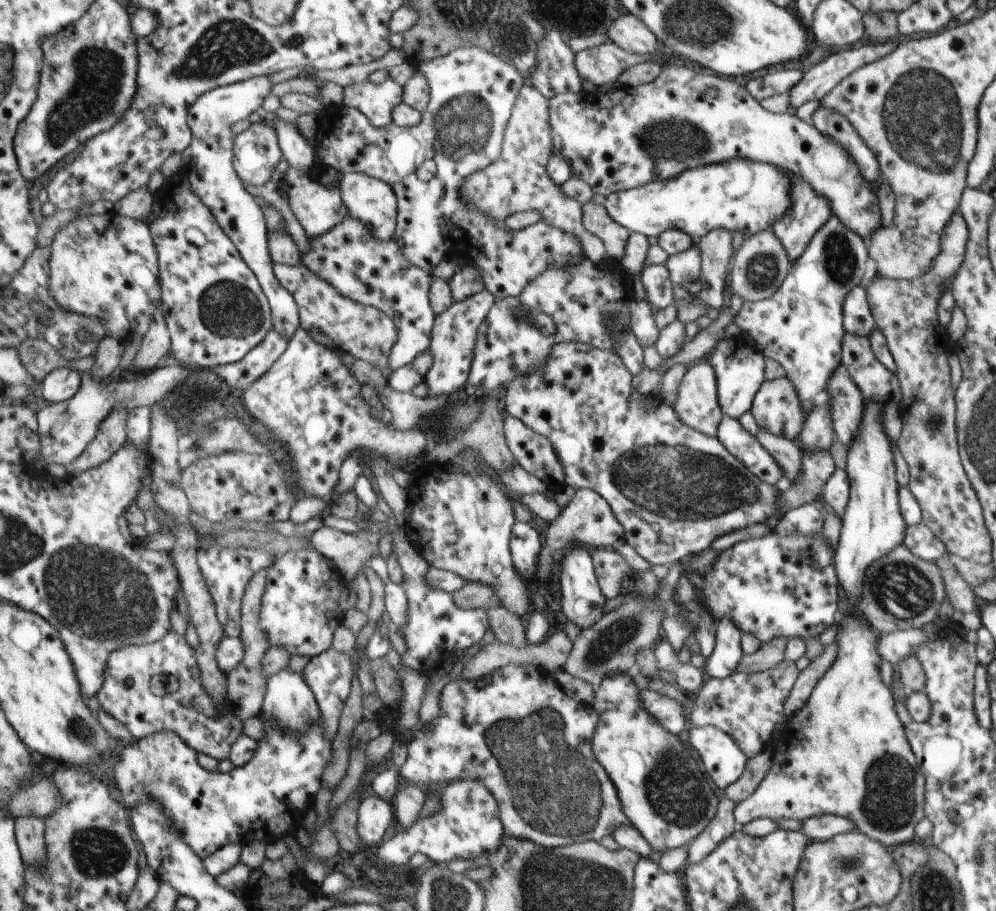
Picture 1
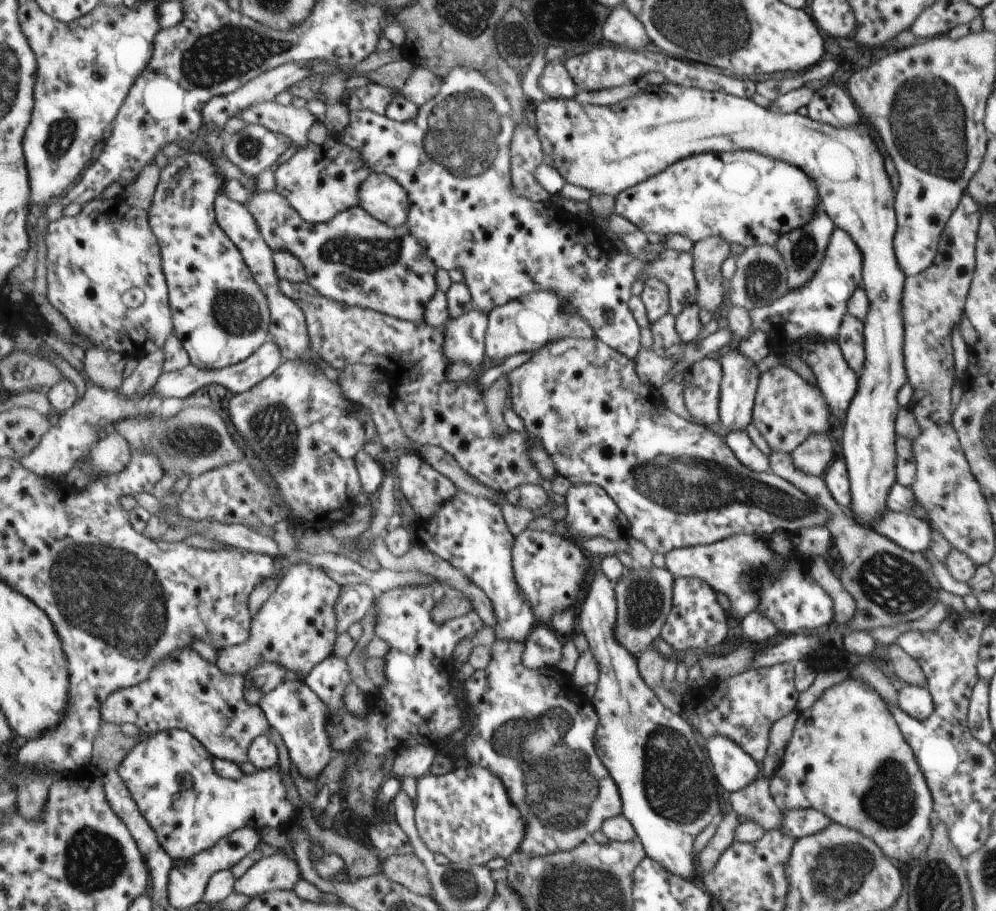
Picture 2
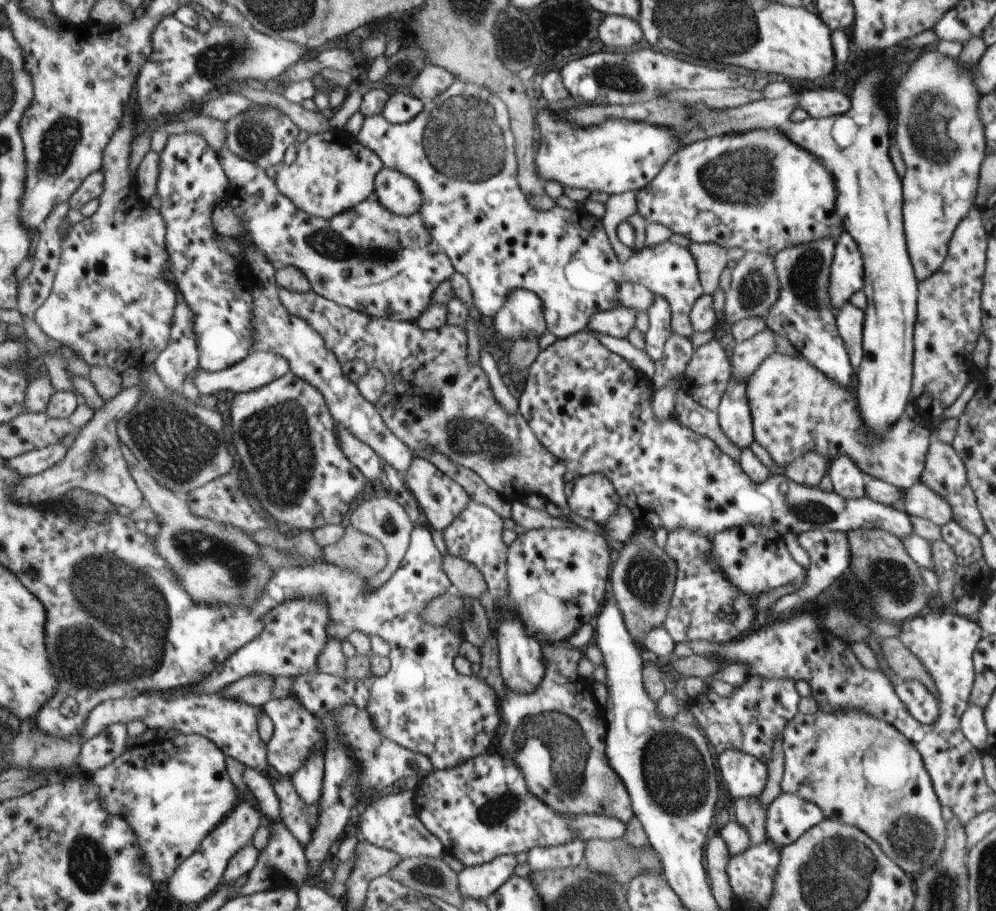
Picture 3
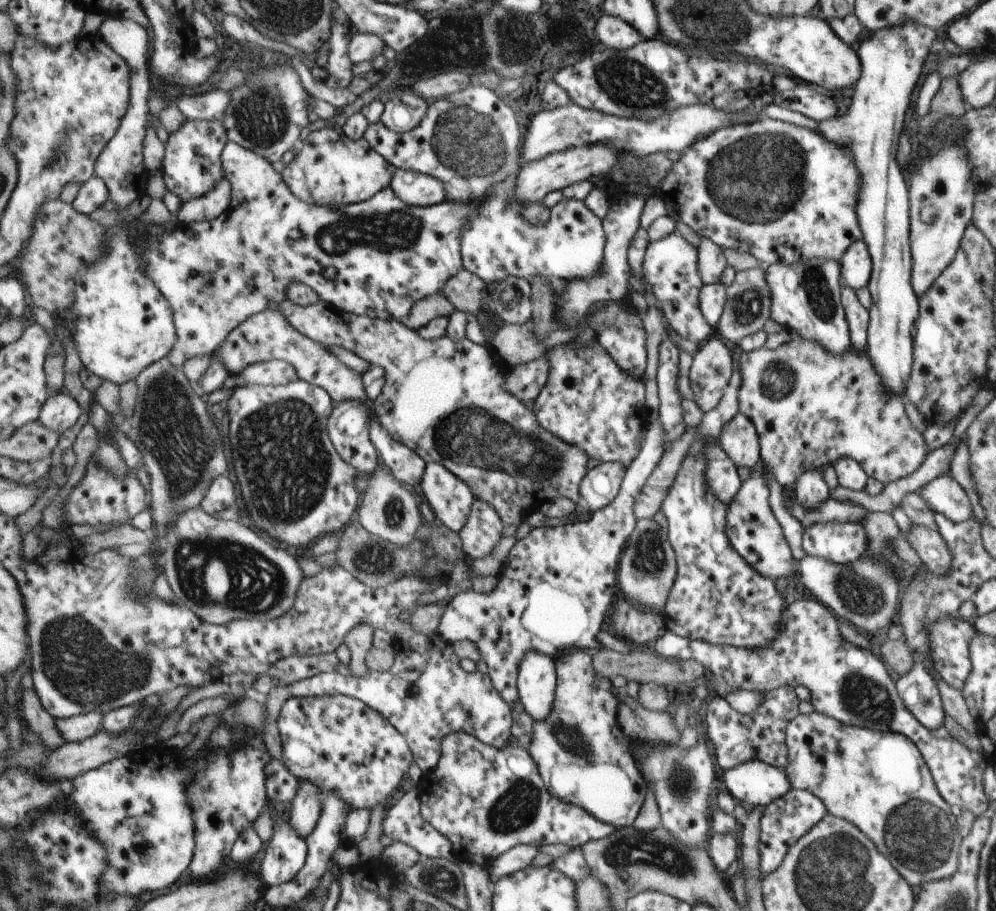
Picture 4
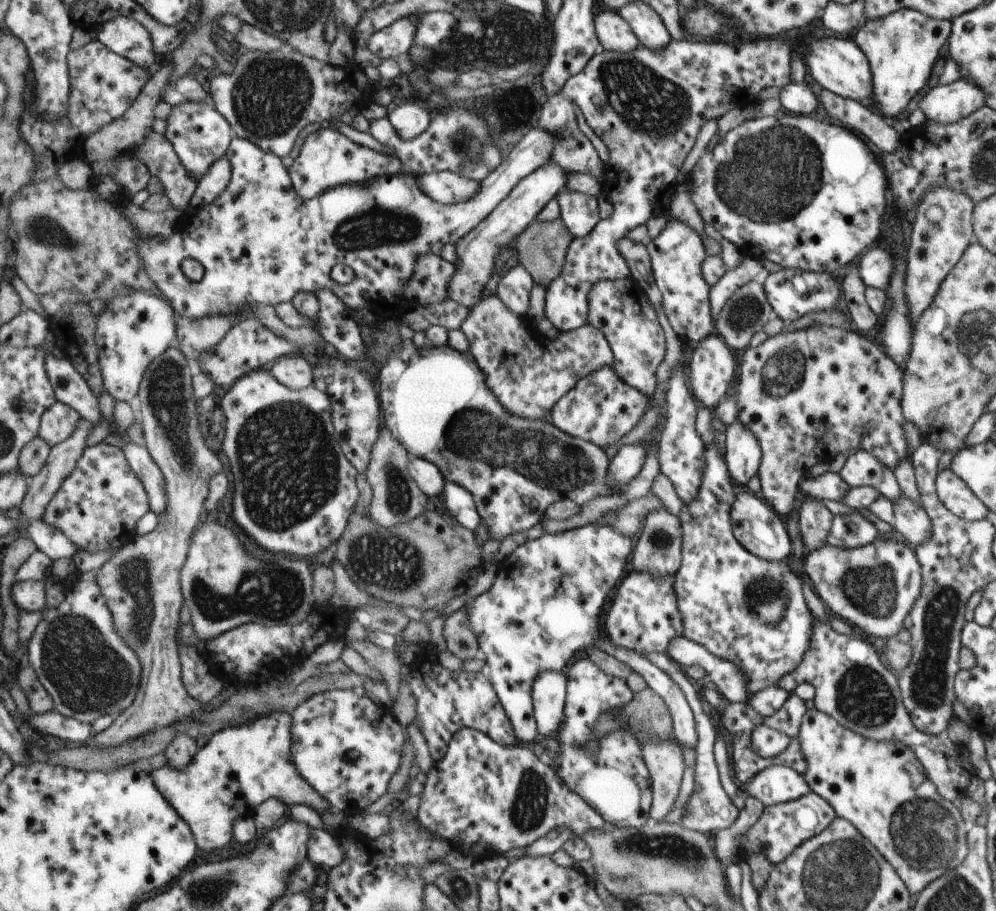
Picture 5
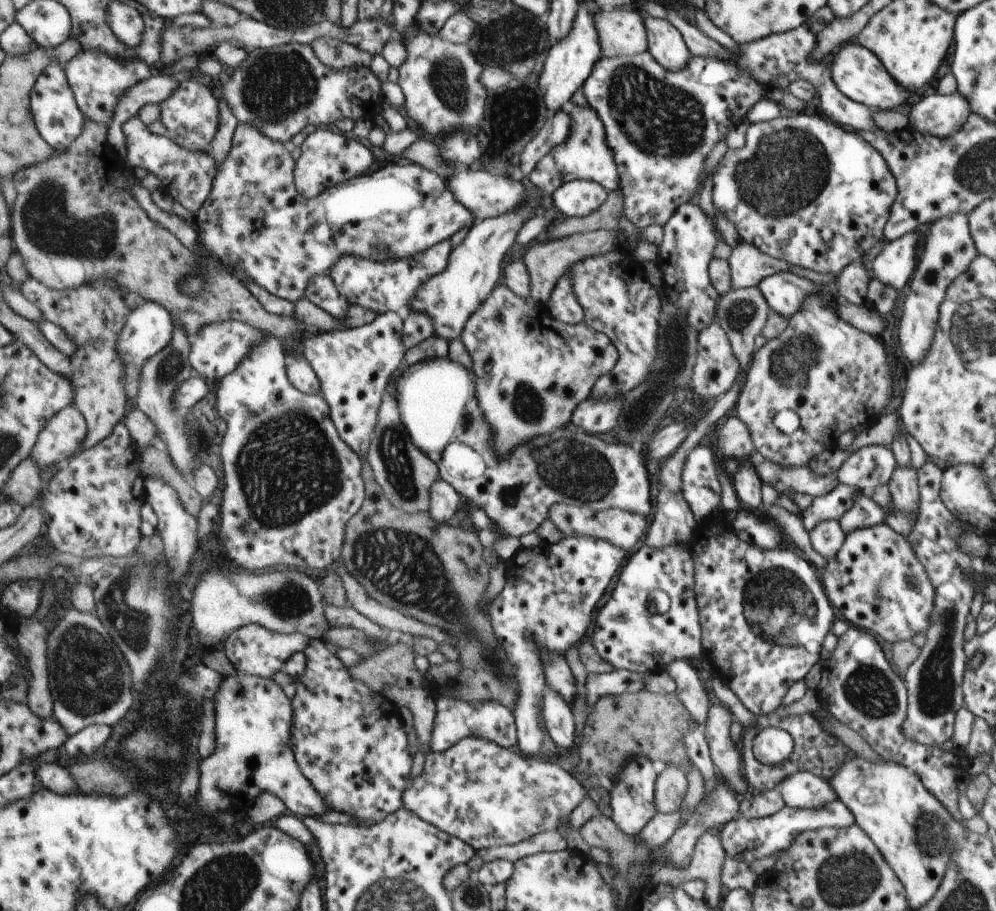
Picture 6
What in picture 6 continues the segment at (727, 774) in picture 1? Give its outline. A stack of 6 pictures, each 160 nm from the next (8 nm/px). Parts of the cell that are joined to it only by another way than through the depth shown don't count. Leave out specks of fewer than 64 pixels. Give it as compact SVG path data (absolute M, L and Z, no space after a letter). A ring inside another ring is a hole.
M801 771L786 777L779 785L776 785L775 789L781 793L784 803L788 807L798 809L821 809L822 806L833 803L838 798L829 781L807 771Z

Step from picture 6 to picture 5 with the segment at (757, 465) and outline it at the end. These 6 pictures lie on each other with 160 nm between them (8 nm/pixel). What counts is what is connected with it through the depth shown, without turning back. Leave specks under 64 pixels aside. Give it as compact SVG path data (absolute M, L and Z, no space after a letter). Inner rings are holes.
M826 471L815 477L805 477L798 484L798 490L807 498L823 498L823 500L835 500L835 502L840 501L847 489L847 484L840 480L838 473L833 471Z

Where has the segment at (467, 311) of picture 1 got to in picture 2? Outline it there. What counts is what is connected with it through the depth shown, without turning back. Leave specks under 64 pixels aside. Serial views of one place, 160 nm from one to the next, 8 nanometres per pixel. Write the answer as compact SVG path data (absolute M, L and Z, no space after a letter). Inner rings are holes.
M474 308L463 316L451 318L445 328L446 357L452 363L465 361L478 373L486 354L488 315Z

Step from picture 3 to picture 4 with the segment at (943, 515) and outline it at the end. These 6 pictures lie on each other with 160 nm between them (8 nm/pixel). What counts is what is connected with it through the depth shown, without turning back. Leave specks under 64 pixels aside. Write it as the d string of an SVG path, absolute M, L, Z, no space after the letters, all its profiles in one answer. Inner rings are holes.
M949 473L935 477L919 489L919 494L931 512L944 514L951 522L973 518L965 491Z

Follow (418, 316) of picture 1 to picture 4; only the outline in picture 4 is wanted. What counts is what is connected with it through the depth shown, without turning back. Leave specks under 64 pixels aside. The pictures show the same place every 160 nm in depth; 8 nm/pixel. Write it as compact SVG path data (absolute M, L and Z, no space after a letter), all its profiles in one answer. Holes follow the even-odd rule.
M230 140L222 152L222 165L224 176L232 184L232 199L229 208L223 214L220 214L219 218L214 218L210 221L179 222L170 233L163 233L160 237L151 239L142 246L144 273L159 287L159 290L162 291L163 296L167 298L171 308L174 310L174 321L178 330L178 344L170 352L169 358L175 366L182 368L187 359L214 355L214 352L220 345L227 340L227 336L231 334L232 330L237 329L248 318L266 311L270 305L280 304L284 301L286 299L286 290L291 283L305 283L317 292L321 300L343 311L358 315L369 315L374 319L402 320L403 317L406 318L411 312L416 302L422 301L423 298L427 298L429 295L443 292L447 281L464 267L460 235L464 227L470 224L470 217L478 210L477 203L443 201L430 207L416 207L401 200L391 187L387 187L369 200L333 208L331 205L309 204L300 199L286 183L282 173L277 172L273 168L273 164L271 164L268 158ZM331 267L335 267L338 270L338 275L335 279L328 279L326 277L325 272Z

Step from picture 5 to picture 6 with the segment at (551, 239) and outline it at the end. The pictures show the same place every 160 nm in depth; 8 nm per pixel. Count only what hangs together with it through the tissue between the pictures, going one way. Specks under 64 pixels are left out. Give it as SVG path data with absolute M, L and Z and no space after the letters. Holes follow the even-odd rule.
M619 188L608 192L606 201L595 209L593 213L586 214L582 217L561 217L553 223L554 228L551 233L547 232L546 239L556 239L573 233L581 234L596 231L597 229L605 229L606 231L618 232L618 224L621 218L623 218L623 195Z

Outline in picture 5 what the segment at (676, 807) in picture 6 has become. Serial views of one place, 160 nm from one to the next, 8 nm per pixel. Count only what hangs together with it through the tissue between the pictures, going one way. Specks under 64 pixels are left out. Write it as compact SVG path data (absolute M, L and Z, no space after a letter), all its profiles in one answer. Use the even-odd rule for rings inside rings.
M675 741L641 743L642 759L652 782L652 802L649 816L663 821L677 798L685 764L681 746Z

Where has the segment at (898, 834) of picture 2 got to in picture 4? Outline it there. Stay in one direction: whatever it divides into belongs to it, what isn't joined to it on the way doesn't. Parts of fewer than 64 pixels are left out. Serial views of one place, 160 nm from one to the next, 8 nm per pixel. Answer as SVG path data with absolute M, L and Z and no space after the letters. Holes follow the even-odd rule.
M813 711L809 714L798 714L787 725L785 730L785 743L788 750L788 765L783 768L787 774L788 781L791 782L792 788L803 789L804 791L814 794L826 807L827 813L835 815L839 818L844 818L847 822L853 823L875 846L879 846L879 854L887 854L887 858L891 858L891 862L895 862L894 869L899 870L899 874L903 874L903 878L907 878L907 882L911 882L911 886L917 888L927 881L936 881L937 879L944 879L951 876L955 872L957 864L957 849L962 841L961 834L957 831L956 817L949 814L949 805L943 800L941 795L937 792L927 765L917 750L914 742L906 736L899 733L874 731L868 728L861 728L851 725L843 724L830 716Z

